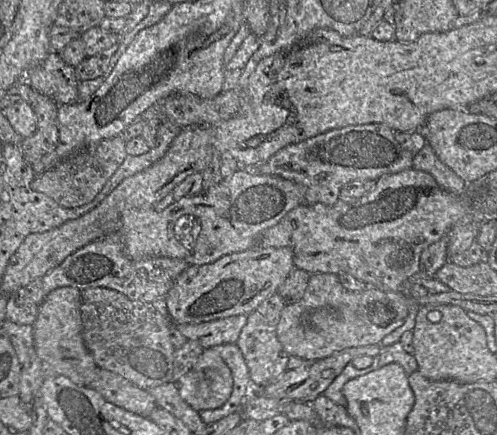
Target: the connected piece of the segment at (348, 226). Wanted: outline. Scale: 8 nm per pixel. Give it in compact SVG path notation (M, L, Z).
M407 169L394 174L383 175L376 180L375 187L366 195L354 199L339 199L333 205L314 203L312 205L299 205L289 211L277 224L265 230L258 239L257 247L289 247L293 250L293 263L297 269L304 270L310 274L317 273L347 273L358 280L363 281L369 287L376 288L385 292L401 290L406 281L420 271L420 257L422 252L440 240L443 236L448 235L451 228L463 219L470 219L475 216L475 211L471 204L462 196L454 196L441 188L432 175L424 171Z

